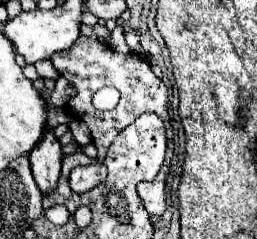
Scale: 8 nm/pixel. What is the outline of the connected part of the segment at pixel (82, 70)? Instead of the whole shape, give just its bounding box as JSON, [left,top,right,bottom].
[50,36,174,192]

